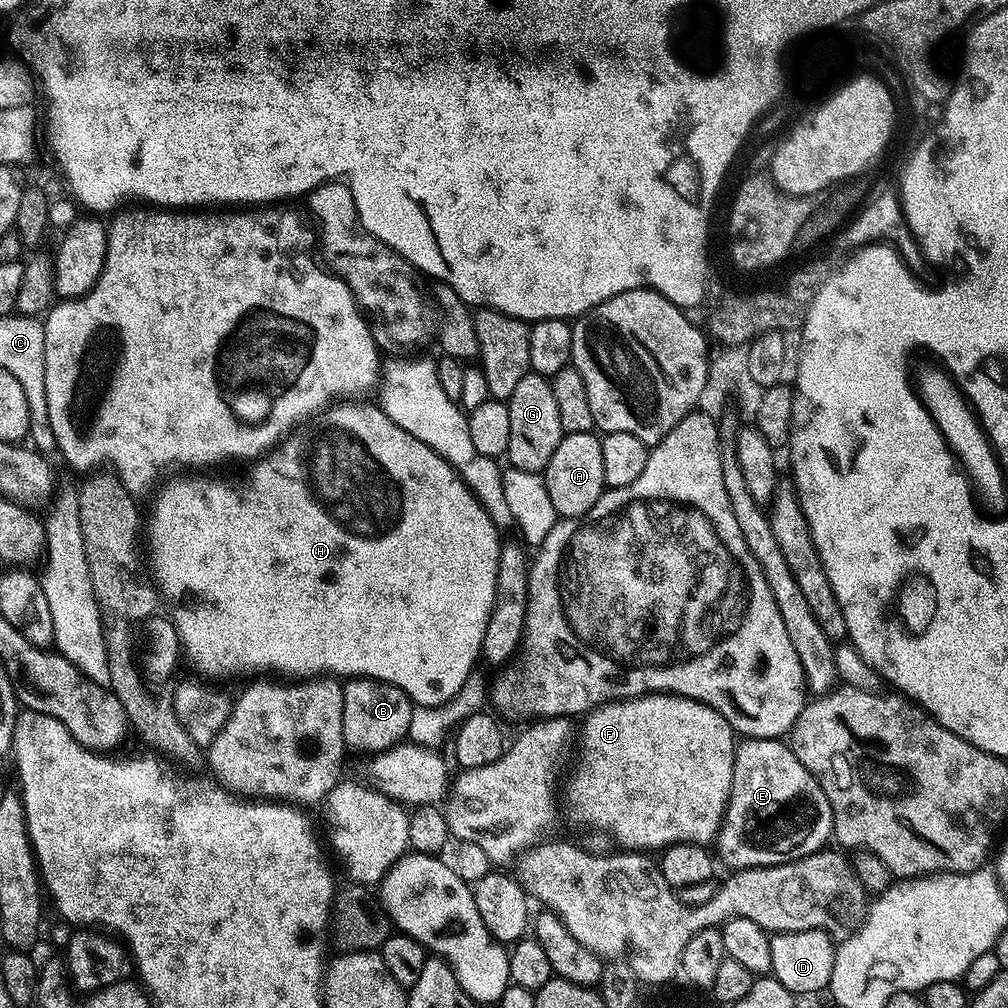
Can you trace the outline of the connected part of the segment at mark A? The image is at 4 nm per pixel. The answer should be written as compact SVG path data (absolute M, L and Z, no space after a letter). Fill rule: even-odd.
M592 430L569 431L558 442L558 450L550 454L550 462L544 467L542 475L557 517L565 520L583 518L606 491L602 474L600 436Z

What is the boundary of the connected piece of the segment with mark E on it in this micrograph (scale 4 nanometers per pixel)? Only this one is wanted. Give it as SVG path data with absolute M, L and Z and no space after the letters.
M748 738L737 743L730 798L724 811L724 820L720 824L720 831L717 832L714 841L714 852L719 863L721 860L728 870L764 868L789 863L791 860L800 860L803 856L821 851L827 845L824 843L832 839L830 802L820 783L810 774L810 770L806 770L806 766L798 762L791 747L780 738Z

